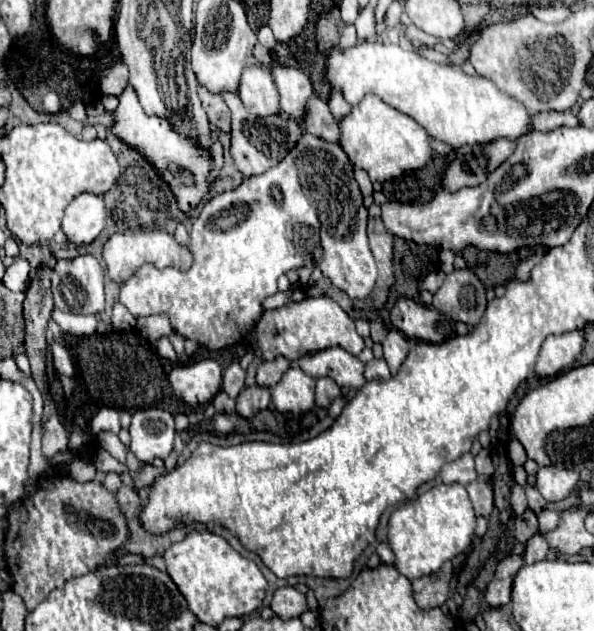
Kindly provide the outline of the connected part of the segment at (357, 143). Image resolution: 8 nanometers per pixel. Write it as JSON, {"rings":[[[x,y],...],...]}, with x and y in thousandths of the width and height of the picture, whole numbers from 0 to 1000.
{"rings":[[[620,149],[603,168],[593,171],[589,184],[572,190],[572,209],[572,231],[586,244],[589,257],[616,269],[626,288],[670,282],[687,269],[710,269],[731,247],[727,216],[721,216],[721,209],[697,187],[670,177],[630,149]]]}

